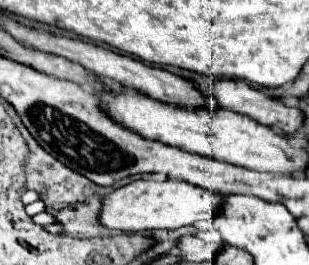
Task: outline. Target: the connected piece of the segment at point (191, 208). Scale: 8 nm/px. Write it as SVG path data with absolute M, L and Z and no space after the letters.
M137 179L125 187L115 189L103 199L101 223L109 229L119 231L147 231L147 229L177 229L185 225L195 225L197 221L211 219L223 207L227 195L213 193L209 189L199 189L187 181L167 179L167 181L145 181Z

